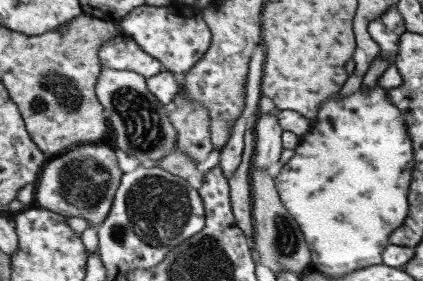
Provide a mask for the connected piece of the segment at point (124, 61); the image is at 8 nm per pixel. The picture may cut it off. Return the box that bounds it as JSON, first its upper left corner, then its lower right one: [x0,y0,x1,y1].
[98,35,162,79]

